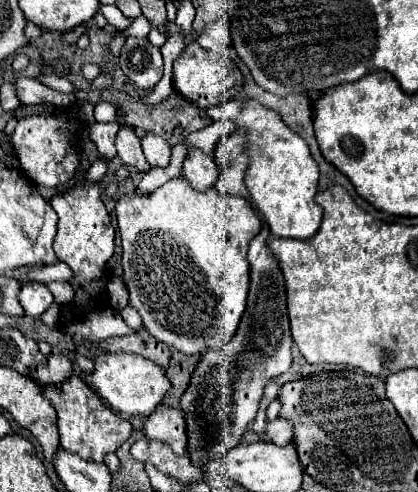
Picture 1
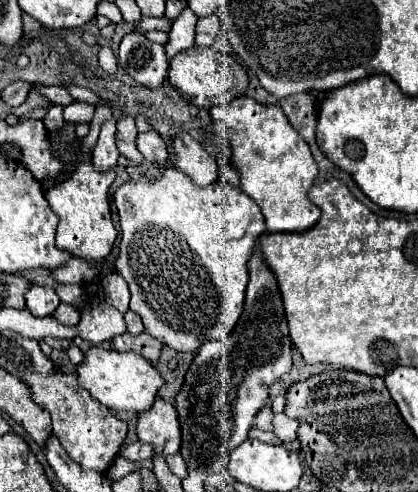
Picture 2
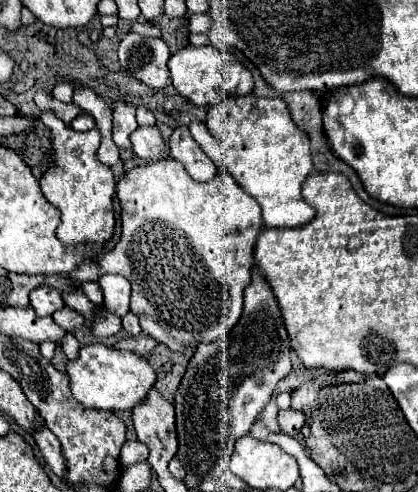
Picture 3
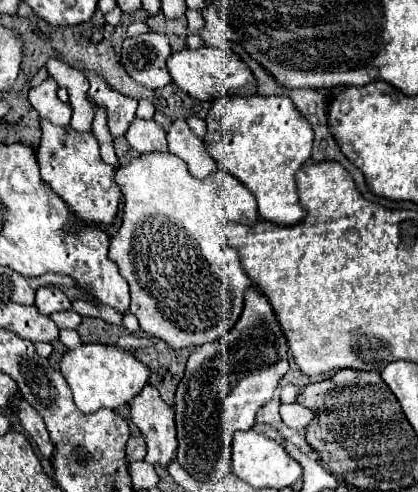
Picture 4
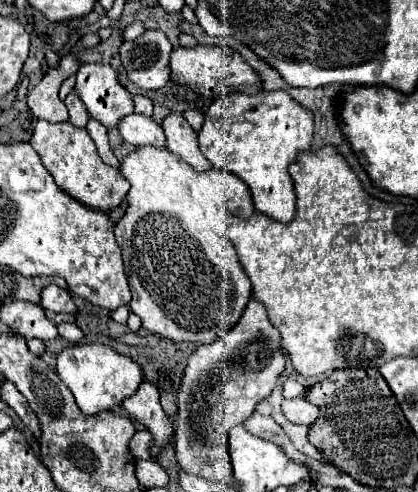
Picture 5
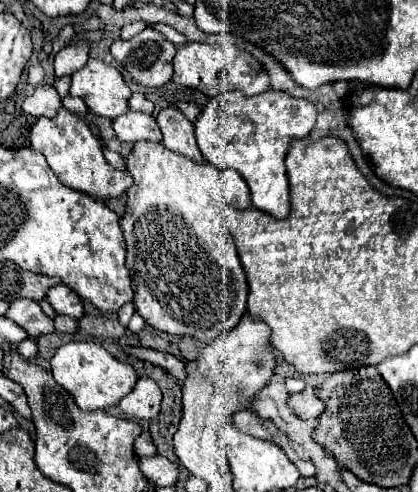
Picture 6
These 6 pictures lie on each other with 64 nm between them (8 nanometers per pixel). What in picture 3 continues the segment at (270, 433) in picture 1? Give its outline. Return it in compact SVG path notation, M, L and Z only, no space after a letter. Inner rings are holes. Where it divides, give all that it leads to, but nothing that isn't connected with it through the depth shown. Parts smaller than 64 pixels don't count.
M282 410L278 414L278 424L280 424L280 432L288 434L288 436L296 436L300 432L300 428L304 426L306 416L302 412L292 412L292 410Z

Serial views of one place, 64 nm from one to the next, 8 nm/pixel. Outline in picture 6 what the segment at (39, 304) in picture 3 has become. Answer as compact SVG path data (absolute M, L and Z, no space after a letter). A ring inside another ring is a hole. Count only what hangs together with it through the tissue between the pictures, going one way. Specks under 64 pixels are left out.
M58 284L58 286L52 286L46 294L46 300L50 302L50 306L58 312L58 314L66 314L66 316L72 316L72 318L82 318L84 314L84 308L82 308L82 300L80 296L76 296L68 286L64 284Z

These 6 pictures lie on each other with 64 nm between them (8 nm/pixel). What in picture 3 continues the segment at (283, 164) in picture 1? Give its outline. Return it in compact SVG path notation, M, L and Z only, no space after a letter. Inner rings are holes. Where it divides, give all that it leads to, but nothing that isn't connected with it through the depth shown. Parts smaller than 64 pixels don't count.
M252 94L228 98L208 108L206 126L222 142L232 178L260 204L266 228L300 228L316 216L316 210L302 198L302 184L314 170L310 140L292 124L280 98L264 100Z

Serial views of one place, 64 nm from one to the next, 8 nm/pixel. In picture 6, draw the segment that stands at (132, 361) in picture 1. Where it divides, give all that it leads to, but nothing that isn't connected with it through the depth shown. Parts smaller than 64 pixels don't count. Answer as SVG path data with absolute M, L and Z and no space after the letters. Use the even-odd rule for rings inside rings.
M68 342L56 350L52 356L54 380L64 386L76 400L80 410L94 412L118 404L126 394L132 392L138 382L138 374L132 364L120 362L106 348L96 342Z

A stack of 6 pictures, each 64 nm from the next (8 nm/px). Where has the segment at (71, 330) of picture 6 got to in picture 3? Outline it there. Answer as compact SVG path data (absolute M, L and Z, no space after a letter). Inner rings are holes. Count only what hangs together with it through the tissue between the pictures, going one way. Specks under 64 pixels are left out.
M72 332L64 336L64 340L62 340L62 350L64 350L64 354L66 354L68 358L74 358L74 360L78 358L80 344L78 344L78 340L74 338L74 334L72 334Z

